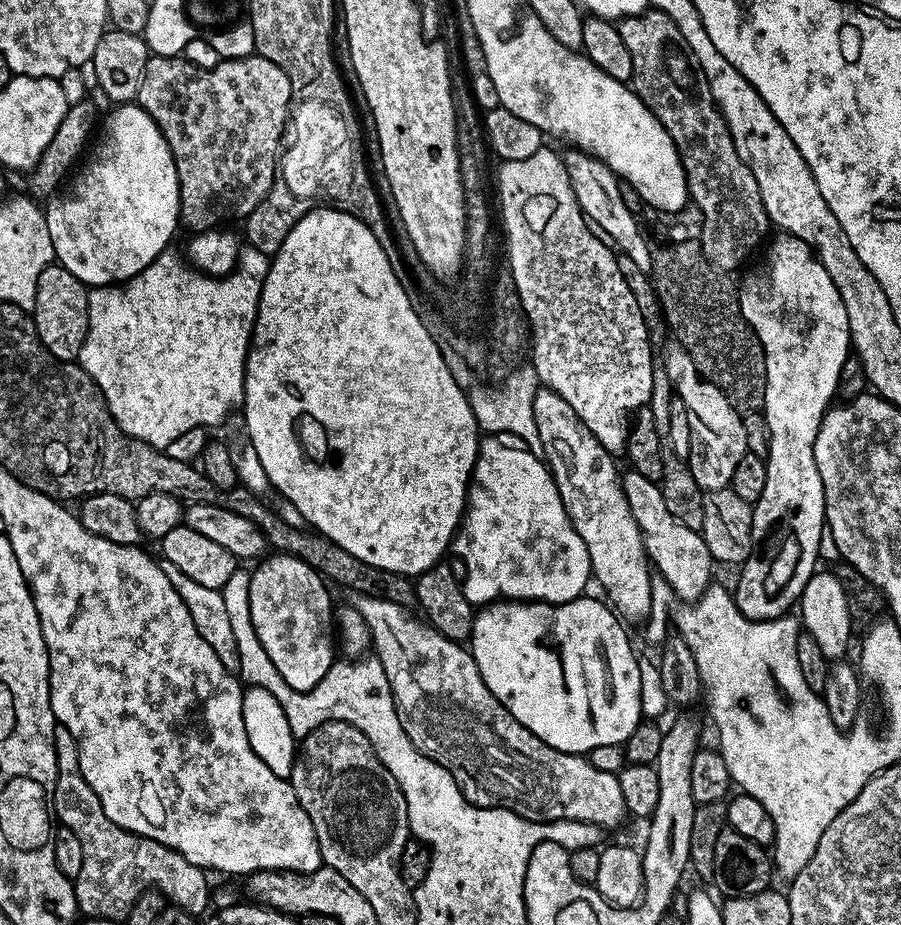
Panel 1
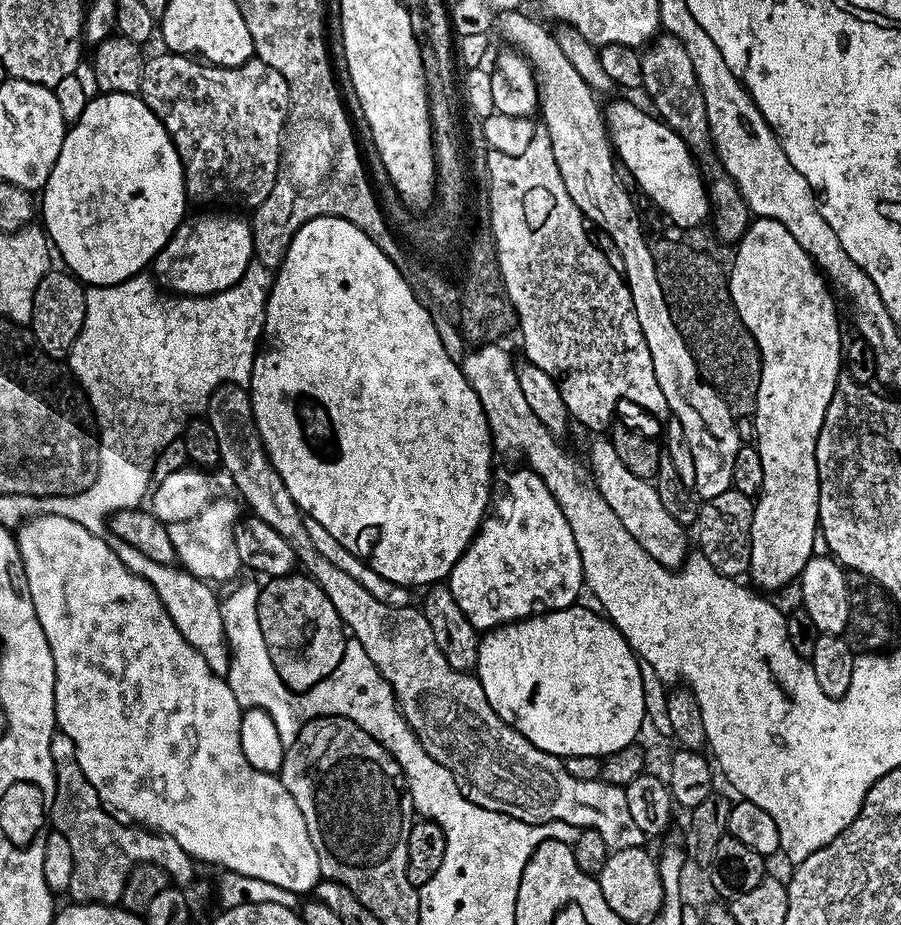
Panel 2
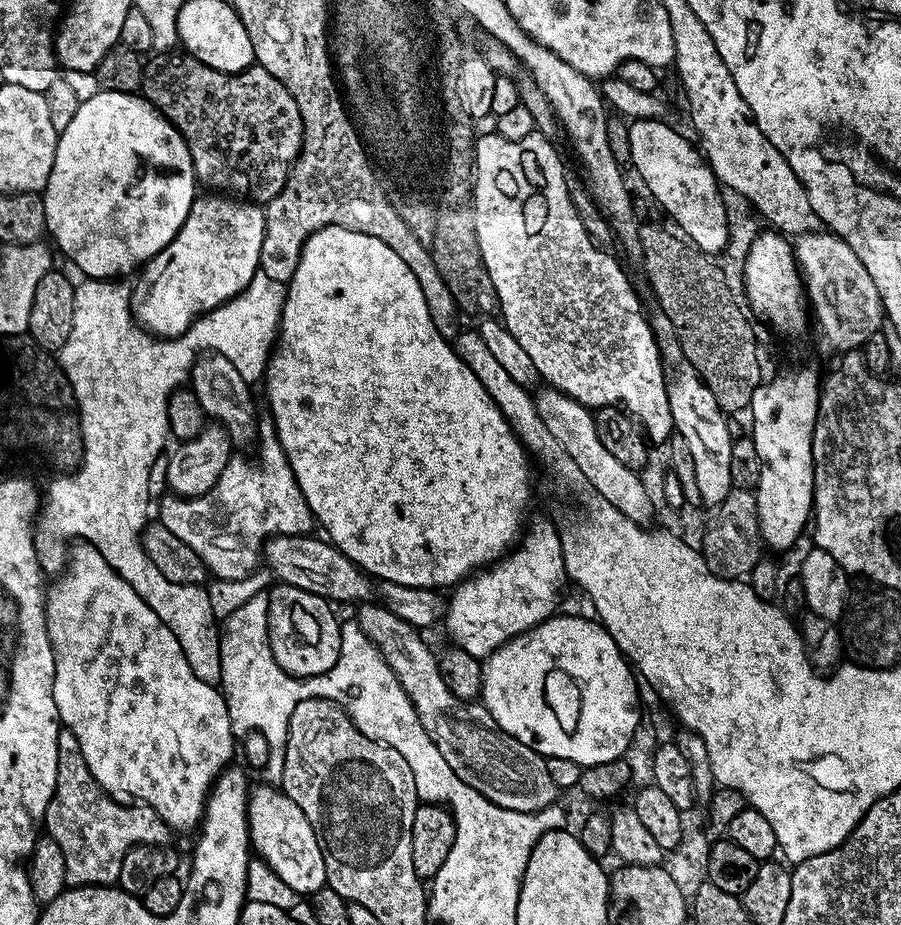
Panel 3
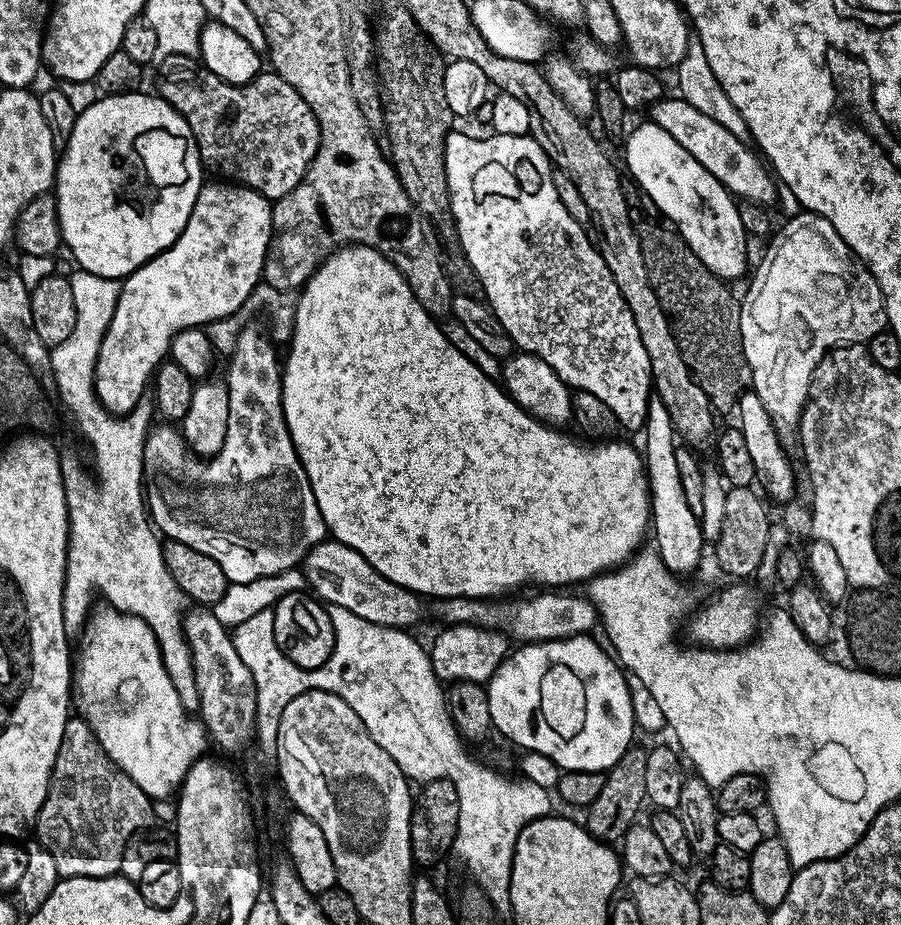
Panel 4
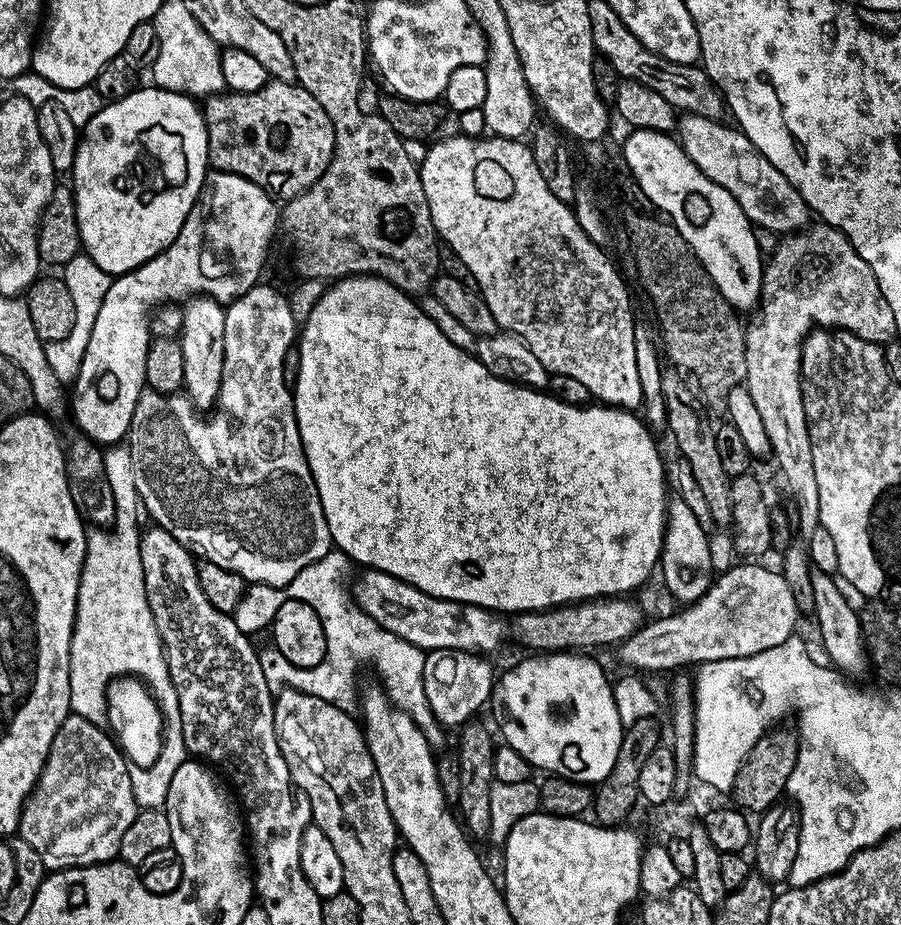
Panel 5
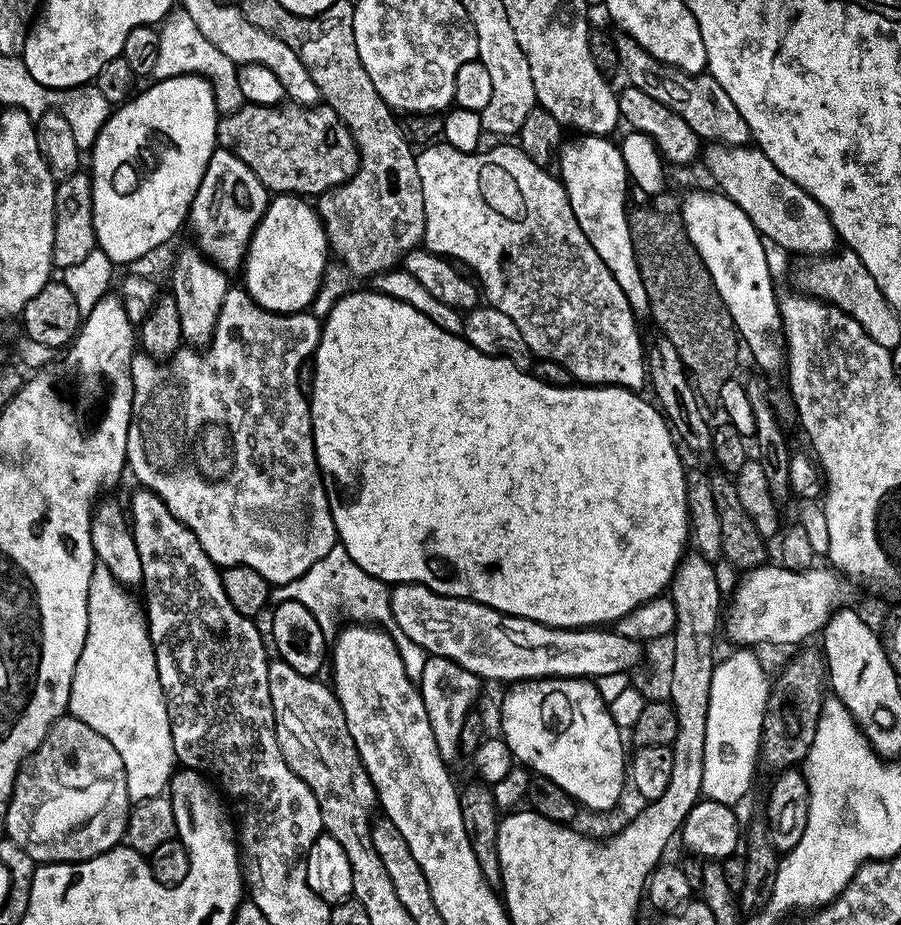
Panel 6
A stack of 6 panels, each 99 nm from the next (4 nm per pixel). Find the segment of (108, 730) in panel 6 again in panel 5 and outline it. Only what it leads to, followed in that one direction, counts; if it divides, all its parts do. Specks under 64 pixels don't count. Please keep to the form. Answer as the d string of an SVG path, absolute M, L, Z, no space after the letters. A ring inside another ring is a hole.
M109 447L104 454L104 465L106 478L110 478L110 490L114 490L116 522L111 525L110 530L92 530L87 533L84 565L78 582L76 617L70 638L70 709L75 715L90 722L107 725L108 685L117 679L118 674L127 674L144 681L155 698L156 705L166 717L166 731L164 745L152 767L132 772L132 789L141 809L163 809L170 782L174 779L174 770L178 770L178 766L182 766L186 758L178 694L170 678L158 626L154 622L154 614L150 614L150 602L146 596L140 553L140 495L134 486L127 447ZM96 663L104 668L96 668Z

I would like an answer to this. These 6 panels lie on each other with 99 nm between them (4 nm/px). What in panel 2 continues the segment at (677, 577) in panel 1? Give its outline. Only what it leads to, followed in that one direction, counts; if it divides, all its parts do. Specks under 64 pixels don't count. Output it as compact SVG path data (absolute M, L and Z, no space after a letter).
M596 438L588 448L588 460L592 463L591 479L602 494L606 506L610 506L614 514L618 514L618 522L626 526L638 546L646 549L664 568L679 568L690 555L690 536L689 533L688 536L684 533L687 532L685 525L677 522L674 514L670 514L670 510L662 506L662 498L658 498L655 483L638 478L638 474L630 474L630 470L626 470L626 465L622 463L622 458L614 454L611 439Z

